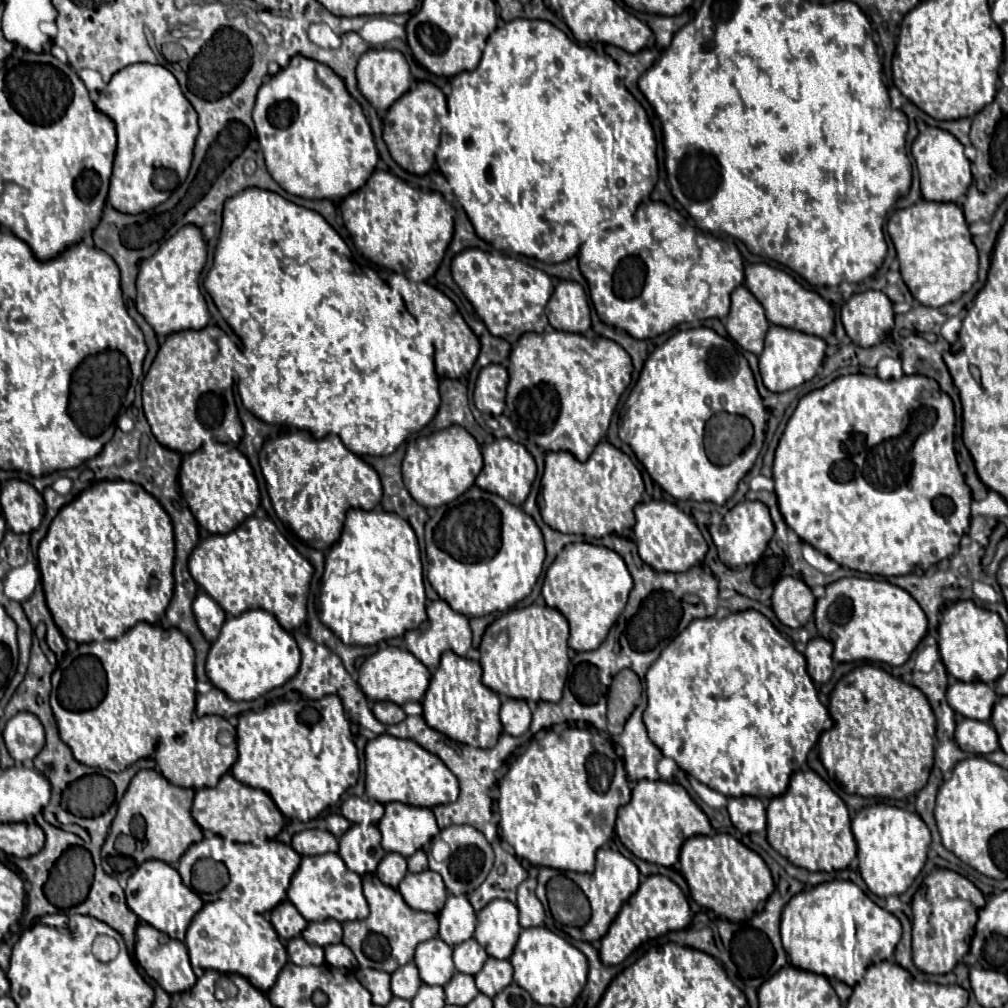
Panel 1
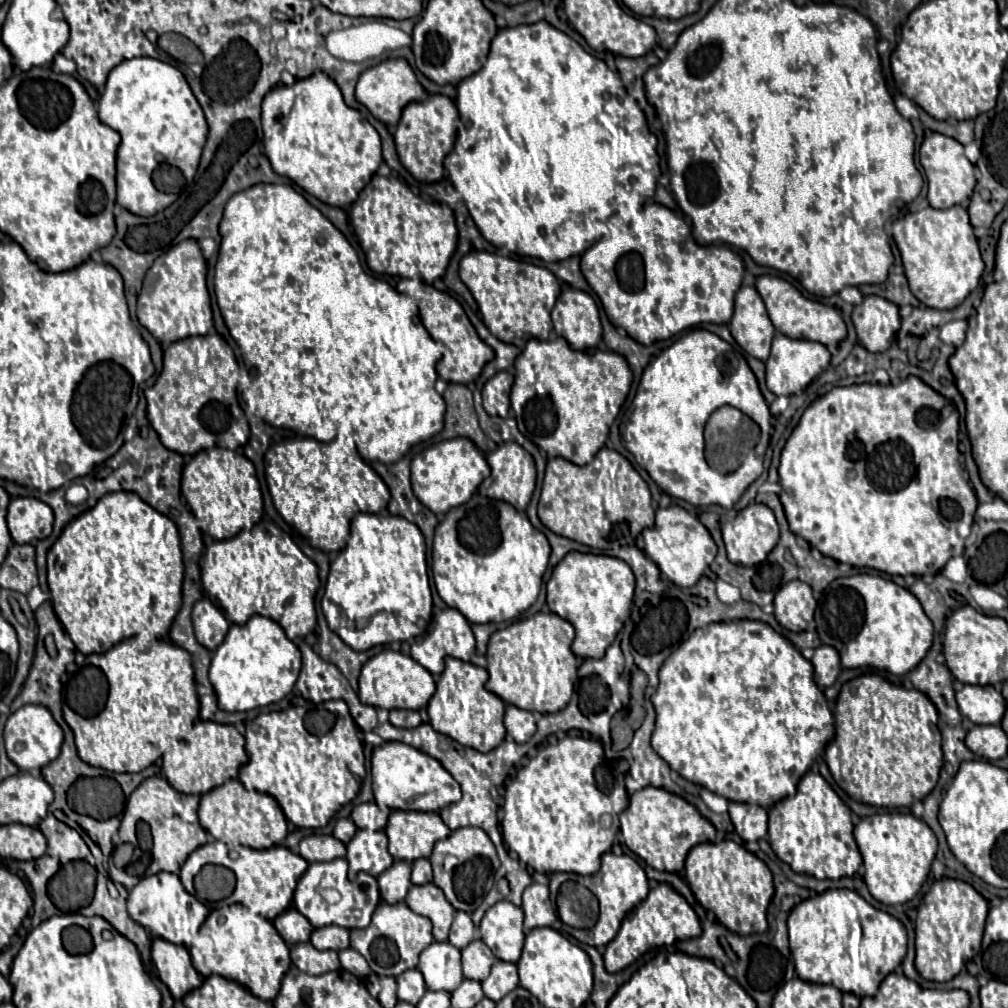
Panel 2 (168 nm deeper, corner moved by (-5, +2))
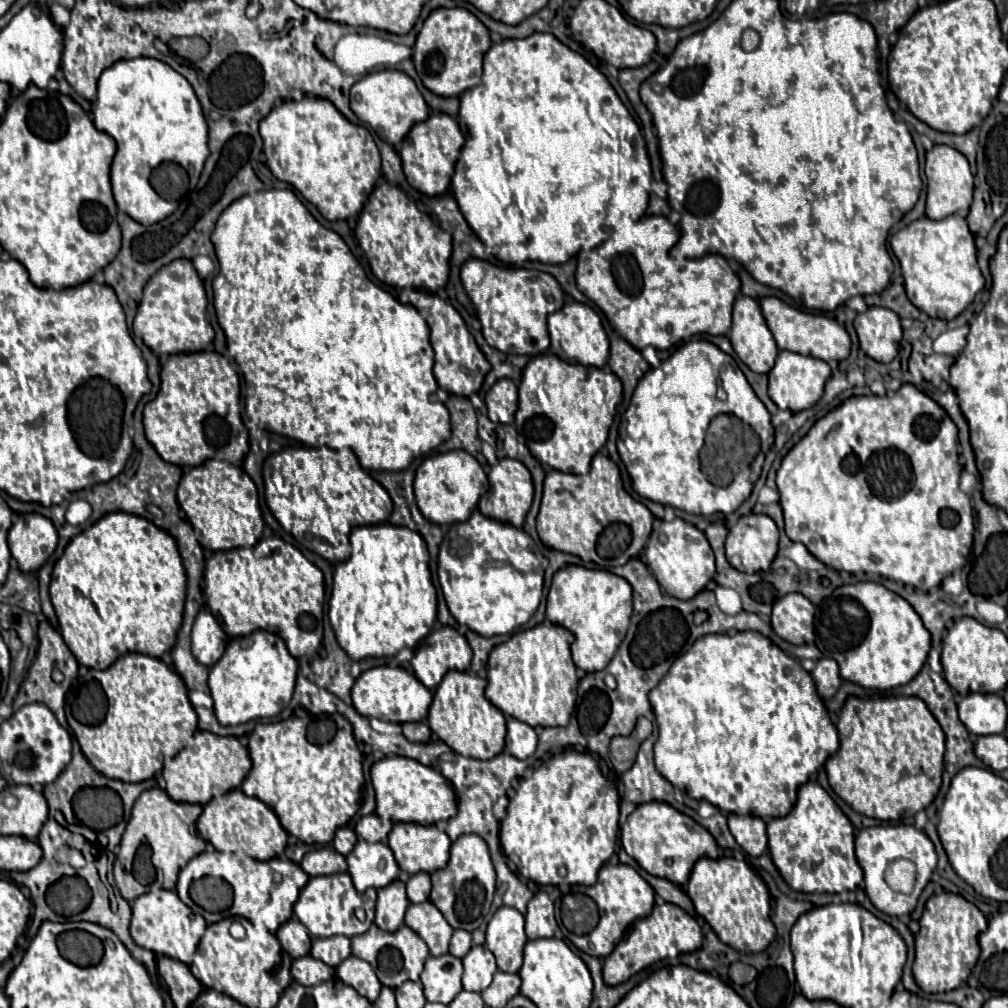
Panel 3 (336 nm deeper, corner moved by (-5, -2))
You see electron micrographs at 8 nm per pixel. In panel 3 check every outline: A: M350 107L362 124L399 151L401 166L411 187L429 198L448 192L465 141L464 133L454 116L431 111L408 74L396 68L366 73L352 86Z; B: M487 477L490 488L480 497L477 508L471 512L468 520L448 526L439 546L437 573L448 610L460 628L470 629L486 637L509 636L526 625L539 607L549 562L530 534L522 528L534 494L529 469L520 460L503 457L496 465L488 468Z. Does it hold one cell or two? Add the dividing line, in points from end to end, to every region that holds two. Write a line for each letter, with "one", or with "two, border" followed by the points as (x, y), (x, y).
A: two, border (431, 111), (404, 135), (398, 150)
B: two, border (477, 506), (489, 517), (498, 518), (501, 521), (510, 522), (517, 527), (521, 527)

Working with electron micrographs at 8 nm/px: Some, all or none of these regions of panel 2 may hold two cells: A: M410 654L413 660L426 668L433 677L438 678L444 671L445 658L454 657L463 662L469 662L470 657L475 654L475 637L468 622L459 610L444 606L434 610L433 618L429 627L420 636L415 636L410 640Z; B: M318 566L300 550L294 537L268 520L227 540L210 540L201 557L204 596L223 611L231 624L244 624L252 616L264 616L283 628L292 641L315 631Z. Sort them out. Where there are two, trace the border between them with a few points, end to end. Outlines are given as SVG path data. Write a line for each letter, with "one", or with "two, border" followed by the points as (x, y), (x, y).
A: one
B: one

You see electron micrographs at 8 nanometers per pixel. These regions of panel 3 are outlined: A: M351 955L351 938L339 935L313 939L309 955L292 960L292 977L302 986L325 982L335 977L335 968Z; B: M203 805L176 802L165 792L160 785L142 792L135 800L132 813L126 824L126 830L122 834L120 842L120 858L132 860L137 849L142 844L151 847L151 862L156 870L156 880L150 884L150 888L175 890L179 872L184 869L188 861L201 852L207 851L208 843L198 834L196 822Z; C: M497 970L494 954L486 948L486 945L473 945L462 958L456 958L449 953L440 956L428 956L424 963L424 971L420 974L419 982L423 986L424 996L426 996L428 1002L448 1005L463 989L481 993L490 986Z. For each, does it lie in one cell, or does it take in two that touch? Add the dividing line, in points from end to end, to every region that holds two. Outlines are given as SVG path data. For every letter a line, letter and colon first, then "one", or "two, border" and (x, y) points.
A: two, border (309, 955), (311, 954), (334, 968)
B: one
C: two, border (461, 958), (461, 983), (463, 988)

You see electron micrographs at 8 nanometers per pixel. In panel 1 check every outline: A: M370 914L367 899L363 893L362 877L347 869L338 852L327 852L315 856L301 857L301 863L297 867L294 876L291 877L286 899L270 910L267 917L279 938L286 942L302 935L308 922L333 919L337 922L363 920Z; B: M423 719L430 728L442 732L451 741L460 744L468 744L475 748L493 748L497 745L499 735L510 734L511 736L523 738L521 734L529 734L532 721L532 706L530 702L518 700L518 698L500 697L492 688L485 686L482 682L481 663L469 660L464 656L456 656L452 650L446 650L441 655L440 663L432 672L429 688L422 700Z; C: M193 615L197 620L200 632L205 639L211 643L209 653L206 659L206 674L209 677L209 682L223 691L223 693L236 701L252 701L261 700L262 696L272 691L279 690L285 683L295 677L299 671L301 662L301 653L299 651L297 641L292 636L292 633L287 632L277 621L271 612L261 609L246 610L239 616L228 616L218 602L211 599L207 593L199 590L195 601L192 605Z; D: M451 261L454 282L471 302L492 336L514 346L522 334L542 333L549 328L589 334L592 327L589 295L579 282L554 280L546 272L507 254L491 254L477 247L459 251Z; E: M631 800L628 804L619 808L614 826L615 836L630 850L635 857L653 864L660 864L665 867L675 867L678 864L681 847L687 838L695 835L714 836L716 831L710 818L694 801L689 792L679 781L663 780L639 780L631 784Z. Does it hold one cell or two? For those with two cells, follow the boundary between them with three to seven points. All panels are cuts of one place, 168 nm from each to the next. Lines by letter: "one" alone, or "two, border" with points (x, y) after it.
A: two, border (286, 899), (297, 910), (307, 922)
B: two, border (501, 698), (499, 718), (503, 732)
C: two, border (228, 616), (221, 624), (217, 637), (211, 643)
D: two, border (555, 281), (545, 307), (549, 327)
E: one

